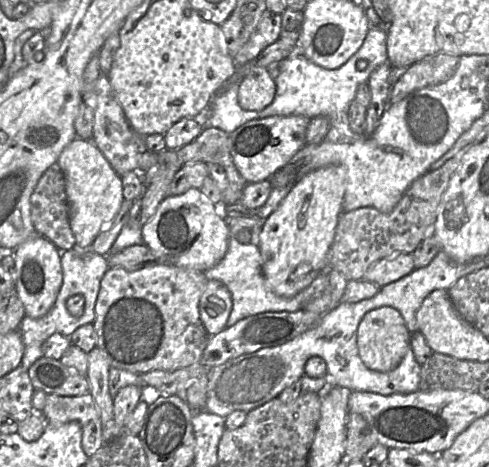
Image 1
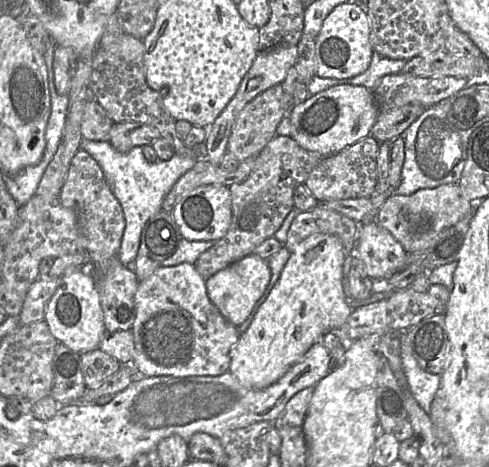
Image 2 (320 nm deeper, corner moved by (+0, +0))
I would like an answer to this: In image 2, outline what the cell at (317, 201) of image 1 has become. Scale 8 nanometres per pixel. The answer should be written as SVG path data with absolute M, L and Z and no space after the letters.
M318 233L291 252L279 280L230 353L229 371L246 388L263 389L280 379L324 335L347 321L352 307L343 291L345 251L340 239Z

